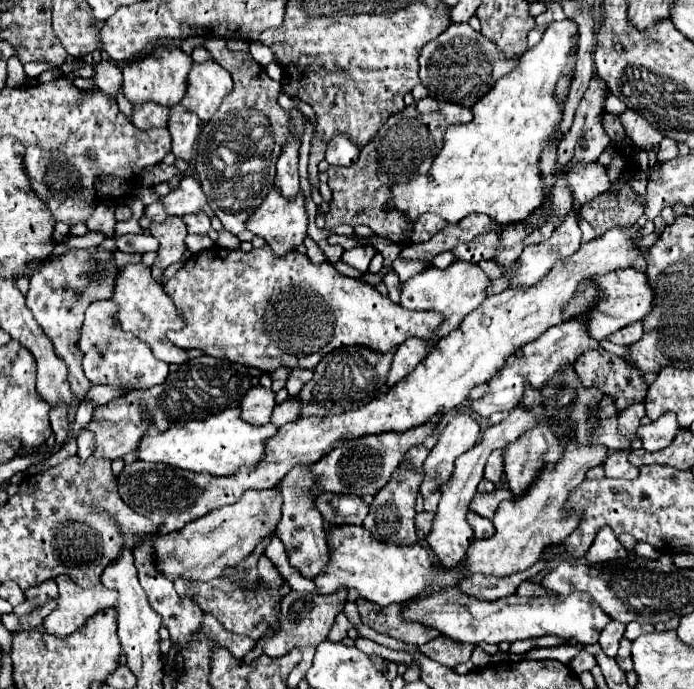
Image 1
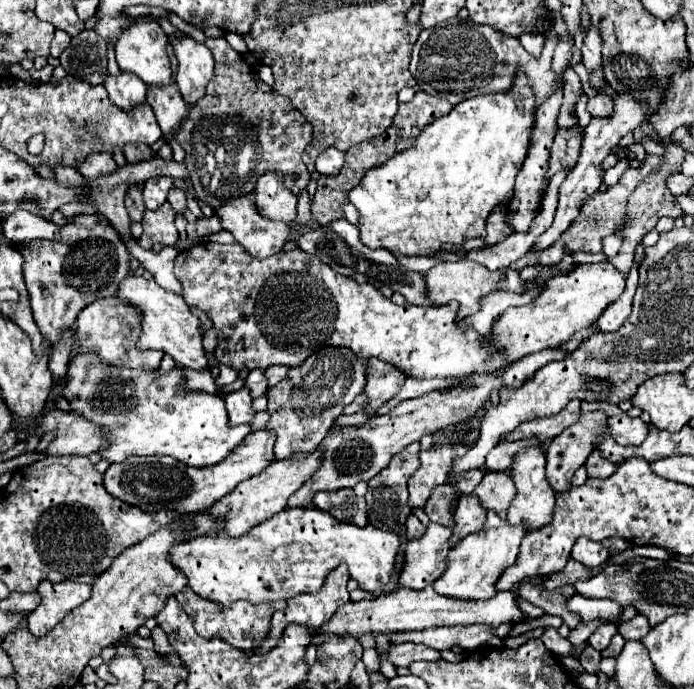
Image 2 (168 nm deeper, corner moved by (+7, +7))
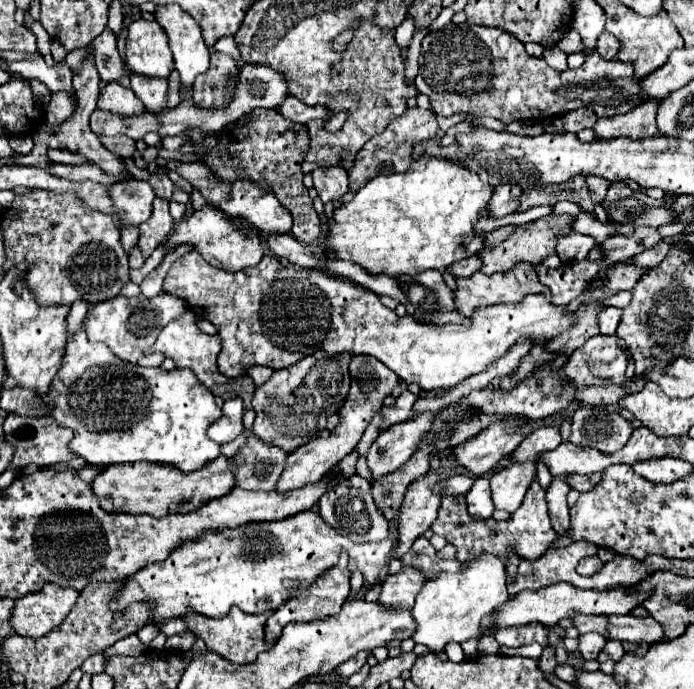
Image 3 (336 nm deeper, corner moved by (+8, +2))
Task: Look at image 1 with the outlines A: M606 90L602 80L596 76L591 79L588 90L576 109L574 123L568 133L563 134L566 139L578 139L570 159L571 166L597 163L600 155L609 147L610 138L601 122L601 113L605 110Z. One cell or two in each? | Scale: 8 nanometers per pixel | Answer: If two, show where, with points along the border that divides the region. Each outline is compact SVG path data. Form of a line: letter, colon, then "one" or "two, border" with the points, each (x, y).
A: one

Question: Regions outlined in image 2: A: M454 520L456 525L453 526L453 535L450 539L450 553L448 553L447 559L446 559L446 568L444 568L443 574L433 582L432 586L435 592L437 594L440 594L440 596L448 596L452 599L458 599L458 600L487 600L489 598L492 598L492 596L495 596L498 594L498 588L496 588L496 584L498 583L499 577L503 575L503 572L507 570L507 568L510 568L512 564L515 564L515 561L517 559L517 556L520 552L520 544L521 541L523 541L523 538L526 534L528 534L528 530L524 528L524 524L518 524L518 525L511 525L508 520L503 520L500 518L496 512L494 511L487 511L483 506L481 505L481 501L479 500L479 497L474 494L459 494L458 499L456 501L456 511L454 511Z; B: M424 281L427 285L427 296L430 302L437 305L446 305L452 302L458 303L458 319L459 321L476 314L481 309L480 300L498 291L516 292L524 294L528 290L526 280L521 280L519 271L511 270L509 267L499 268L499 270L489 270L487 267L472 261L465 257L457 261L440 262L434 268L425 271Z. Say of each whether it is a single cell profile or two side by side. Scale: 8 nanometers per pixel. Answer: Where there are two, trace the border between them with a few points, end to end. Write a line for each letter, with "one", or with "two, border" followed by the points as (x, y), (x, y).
A: two, border (488, 511), (483, 525), (477, 531), (465, 536), (451, 548)
B: one

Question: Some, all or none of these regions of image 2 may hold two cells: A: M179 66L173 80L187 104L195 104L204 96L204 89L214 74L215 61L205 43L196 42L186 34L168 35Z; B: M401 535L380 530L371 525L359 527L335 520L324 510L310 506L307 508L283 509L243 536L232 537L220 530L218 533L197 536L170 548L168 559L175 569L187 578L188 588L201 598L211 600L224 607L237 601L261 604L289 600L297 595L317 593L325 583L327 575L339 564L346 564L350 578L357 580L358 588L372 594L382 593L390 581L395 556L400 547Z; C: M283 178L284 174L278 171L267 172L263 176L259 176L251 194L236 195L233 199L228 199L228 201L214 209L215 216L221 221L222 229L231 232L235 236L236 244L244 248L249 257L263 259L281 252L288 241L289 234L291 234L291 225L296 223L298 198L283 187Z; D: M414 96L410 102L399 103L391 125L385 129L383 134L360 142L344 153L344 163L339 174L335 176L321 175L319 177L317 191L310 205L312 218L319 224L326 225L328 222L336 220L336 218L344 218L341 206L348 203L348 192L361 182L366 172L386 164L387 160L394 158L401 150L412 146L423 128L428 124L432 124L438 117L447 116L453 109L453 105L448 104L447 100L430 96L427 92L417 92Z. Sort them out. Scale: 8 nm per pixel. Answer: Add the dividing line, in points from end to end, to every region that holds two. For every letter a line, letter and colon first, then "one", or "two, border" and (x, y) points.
A: one
B: one
C: two, border (252, 193), (254, 196), (254, 208), (264, 218), (285, 222), (290, 225)
D: one

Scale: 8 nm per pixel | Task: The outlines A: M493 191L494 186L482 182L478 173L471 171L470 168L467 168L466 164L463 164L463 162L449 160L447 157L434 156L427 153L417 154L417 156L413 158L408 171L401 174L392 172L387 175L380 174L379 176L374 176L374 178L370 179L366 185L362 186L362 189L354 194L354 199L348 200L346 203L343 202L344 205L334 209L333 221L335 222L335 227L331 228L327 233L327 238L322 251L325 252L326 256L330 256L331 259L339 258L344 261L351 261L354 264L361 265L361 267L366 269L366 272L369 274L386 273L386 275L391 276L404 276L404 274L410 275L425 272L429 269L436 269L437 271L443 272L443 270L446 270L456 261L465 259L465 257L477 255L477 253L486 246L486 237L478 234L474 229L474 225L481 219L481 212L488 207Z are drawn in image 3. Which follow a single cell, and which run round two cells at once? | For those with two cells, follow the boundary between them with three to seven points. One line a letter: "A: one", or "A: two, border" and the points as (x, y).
A: one

